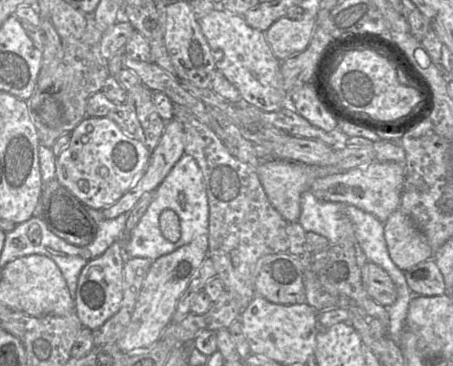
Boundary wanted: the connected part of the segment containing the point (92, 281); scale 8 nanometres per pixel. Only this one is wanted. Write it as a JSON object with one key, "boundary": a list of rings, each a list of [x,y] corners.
{"boundary":[[[121,238],[102,255],[90,260],[81,270],[73,297],[74,312],[87,328],[95,330],[101,327],[120,309],[123,299],[123,266],[126,258],[124,238]]]}

